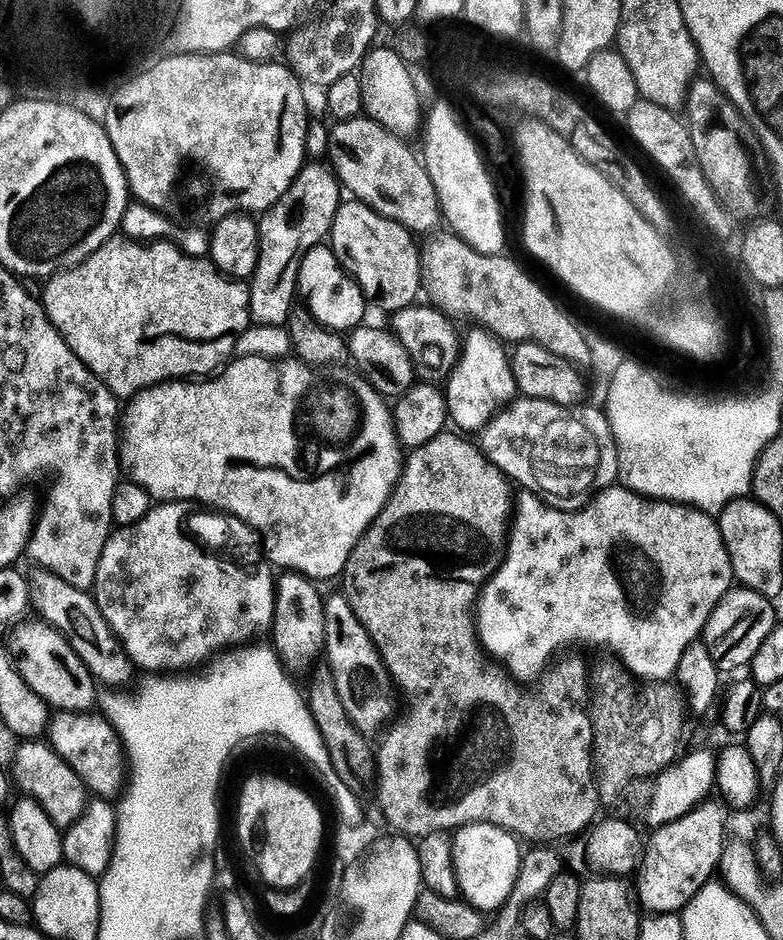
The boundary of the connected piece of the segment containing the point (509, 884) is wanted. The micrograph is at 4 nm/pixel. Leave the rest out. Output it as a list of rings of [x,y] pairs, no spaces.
[[[483,823],[459,828],[452,839],[456,877],[463,899],[483,914],[498,912],[510,898],[520,874],[523,857],[519,839],[501,826]]]

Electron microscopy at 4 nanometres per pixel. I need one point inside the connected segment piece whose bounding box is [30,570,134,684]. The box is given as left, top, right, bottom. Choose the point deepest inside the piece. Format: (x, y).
(81, 617)

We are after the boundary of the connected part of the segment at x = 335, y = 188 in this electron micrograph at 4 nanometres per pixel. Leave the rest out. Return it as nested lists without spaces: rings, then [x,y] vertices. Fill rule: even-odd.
[[[305,165],[290,190],[261,219],[259,264],[250,284],[251,318],[257,327],[283,327],[288,322],[299,287],[300,269],[294,265],[304,253],[321,245],[332,231],[342,203],[342,186],[335,175],[324,168]]]

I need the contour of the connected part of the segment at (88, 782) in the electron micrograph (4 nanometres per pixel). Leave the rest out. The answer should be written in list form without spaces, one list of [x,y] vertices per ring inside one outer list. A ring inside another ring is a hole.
[[[90,712],[57,713],[49,725],[48,740],[53,751],[57,752],[81,777],[89,791],[103,799],[112,800],[126,786],[128,760],[125,755],[125,745],[109,719],[101,715],[98,715],[99,717],[92,715]],[[102,784],[110,786],[106,786],[104,790]]]

